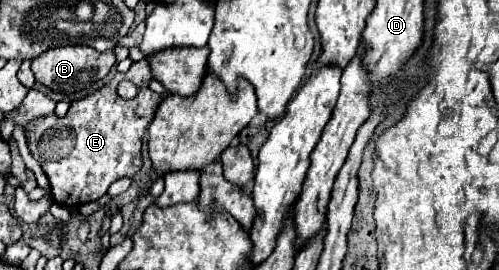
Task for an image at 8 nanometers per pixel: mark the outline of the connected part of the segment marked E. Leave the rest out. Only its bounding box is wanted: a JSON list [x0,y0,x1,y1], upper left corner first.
[26,60,160,208]

